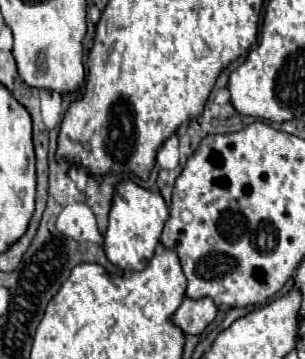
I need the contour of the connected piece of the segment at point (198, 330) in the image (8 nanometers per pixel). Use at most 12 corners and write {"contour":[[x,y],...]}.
{"contour":[[186,298],[172,316],[184,334],[200,336],[218,308]]}

